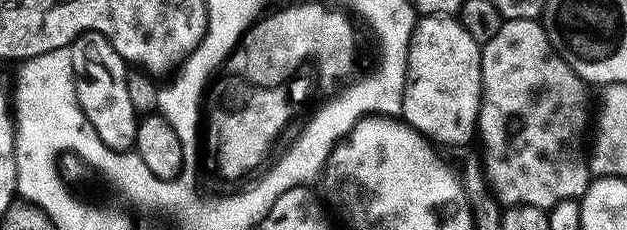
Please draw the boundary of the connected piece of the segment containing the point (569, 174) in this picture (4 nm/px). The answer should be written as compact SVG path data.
M508 19L505 20L500 29L500 33L496 33L496 37L492 37L492 41L481 44L482 48L482 104L478 110L478 129L477 134L482 135L482 145L486 149L484 154L484 166L486 168L486 179L490 182L491 190L498 198L499 204L503 208L523 207L524 205L532 205L533 207L541 207L549 209L557 207L560 203L569 203L571 201L581 200L586 194L586 190L592 182L592 174L590 171L590 160L588 158L588 147L582 144L582 138L586 135L586 126L591 126L592 111L590 115L590 99L586 96L588 90L587 84L581 77L571 69L560 56L554 51L554 46L548 41L546 36L546 28L538 19Z

